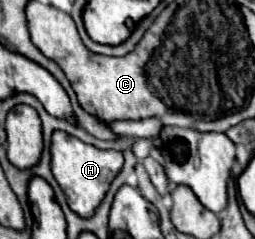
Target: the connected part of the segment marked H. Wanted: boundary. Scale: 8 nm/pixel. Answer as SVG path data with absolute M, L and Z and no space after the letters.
M63 131L53 133L51 169L53 169L53 175L59 183L59 187L63 189L63 193L69 201L69 207L79 217L93 217L93 213L105 199L105 193L107 193L111 181L119 175L119 171L123 167L123 161L119 157L121 157L121 153L117 153L117 151L101 151L93 145L79 141L77 137L69 137Z

